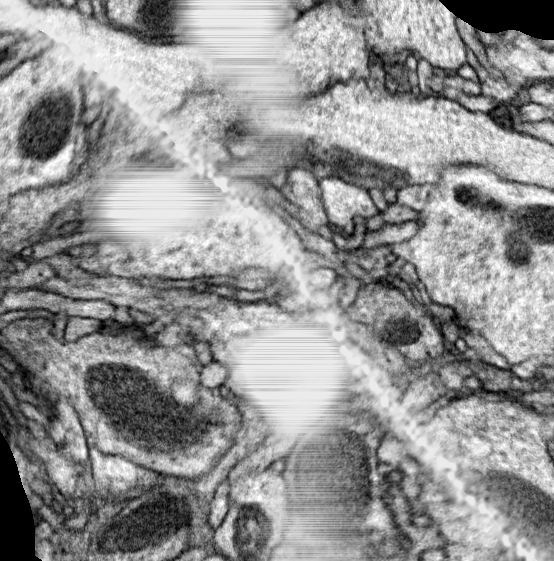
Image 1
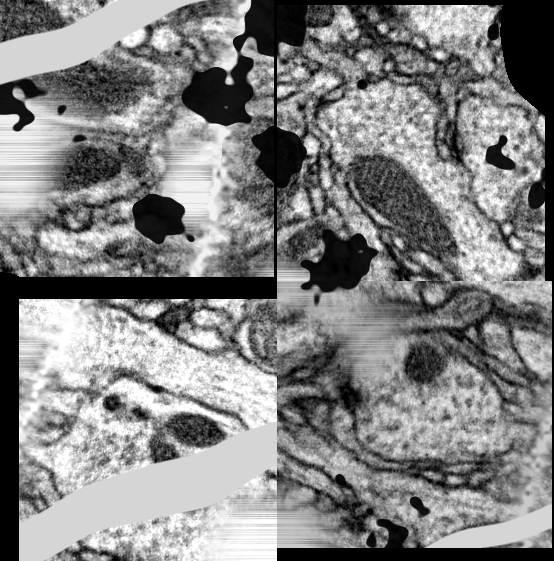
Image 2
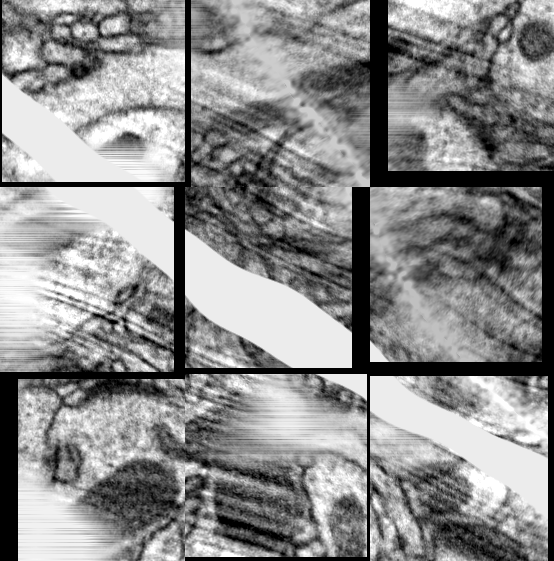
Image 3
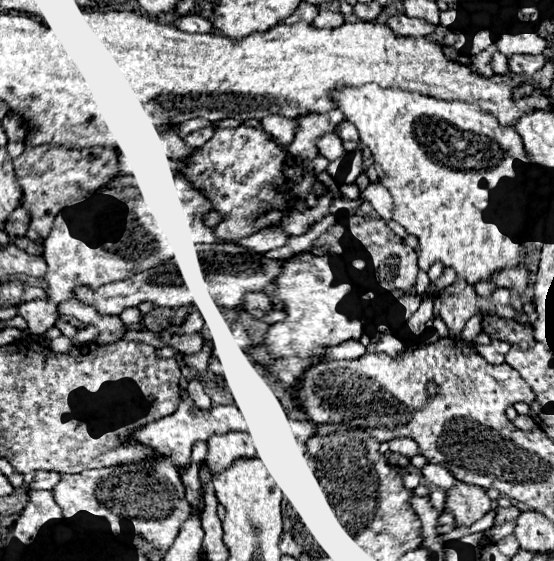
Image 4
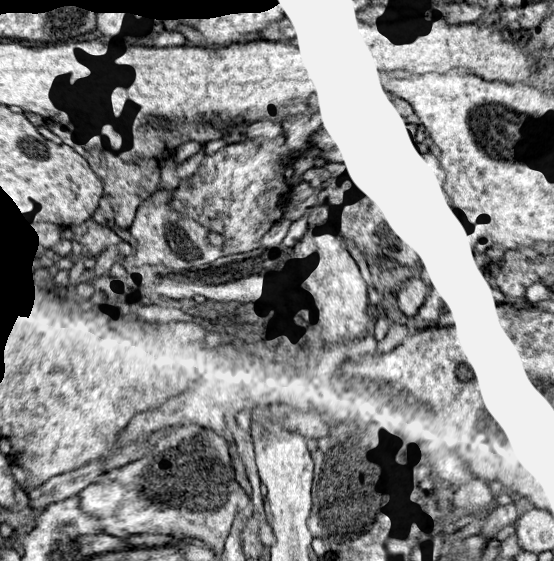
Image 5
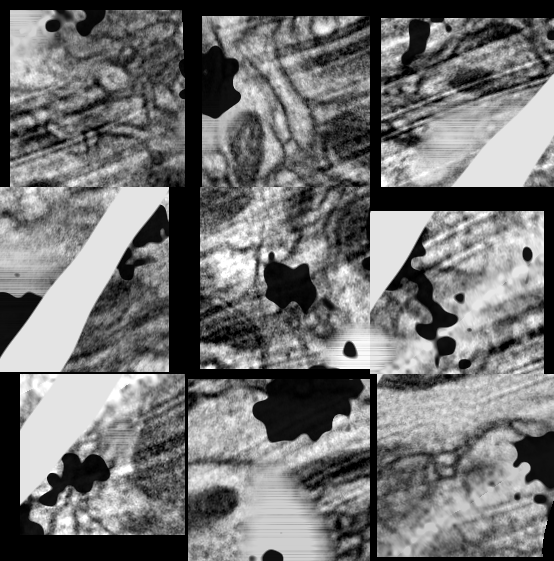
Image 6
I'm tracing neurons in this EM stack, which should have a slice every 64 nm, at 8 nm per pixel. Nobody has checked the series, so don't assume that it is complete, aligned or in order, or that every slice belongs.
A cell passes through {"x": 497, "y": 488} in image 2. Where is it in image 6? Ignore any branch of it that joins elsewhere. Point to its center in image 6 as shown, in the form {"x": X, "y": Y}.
{"x": 407, "y": 324}

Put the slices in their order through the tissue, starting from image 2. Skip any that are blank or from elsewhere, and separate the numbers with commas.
2, 1, 6, 3, 4, 5

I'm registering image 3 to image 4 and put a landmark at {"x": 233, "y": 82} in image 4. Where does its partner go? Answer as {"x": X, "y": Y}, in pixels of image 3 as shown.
{"x": 308, "y": 64}

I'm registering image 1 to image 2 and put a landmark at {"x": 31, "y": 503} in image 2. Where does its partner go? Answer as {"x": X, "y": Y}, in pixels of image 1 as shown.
{"x": 401, "y": 294}

